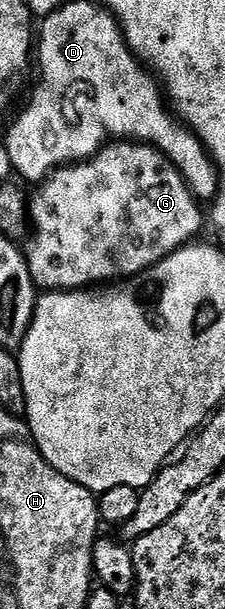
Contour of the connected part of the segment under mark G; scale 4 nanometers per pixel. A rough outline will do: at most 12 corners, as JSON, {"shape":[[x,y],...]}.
{"shape":[[114,140],[31,193],[41,291],[136,277],[201,233],[153,145]]}

